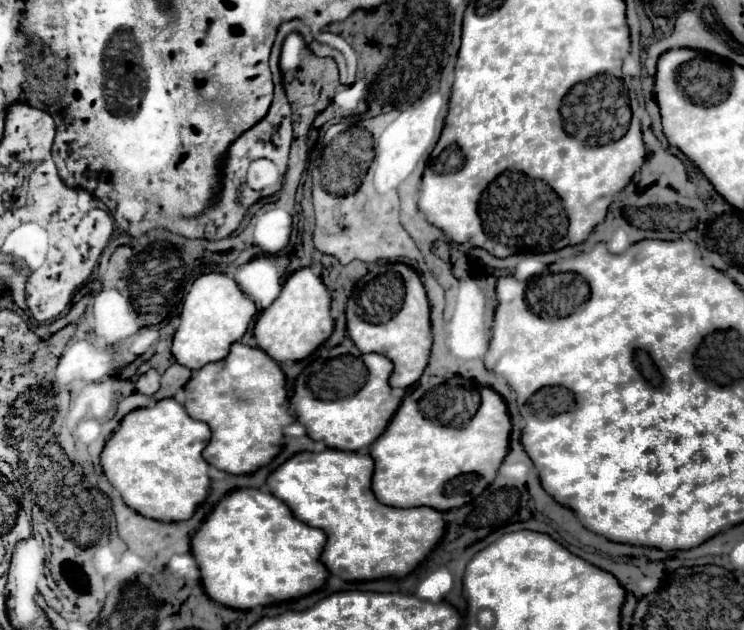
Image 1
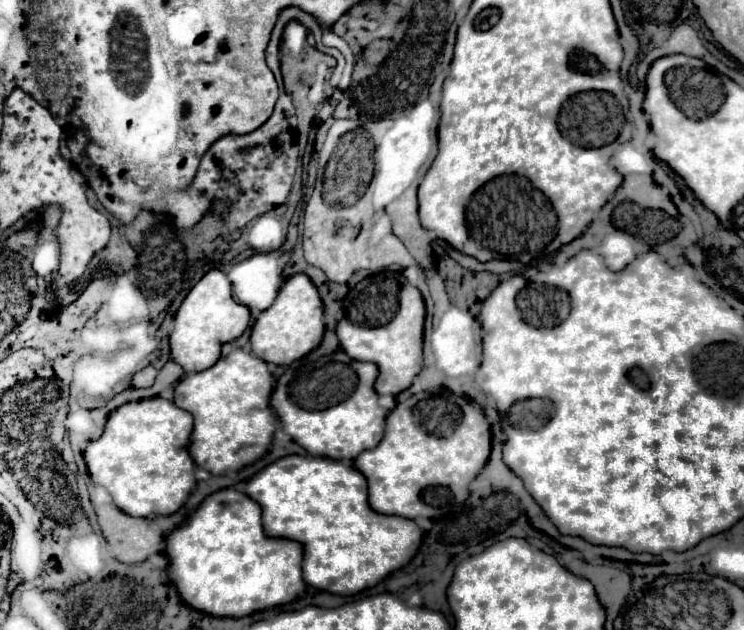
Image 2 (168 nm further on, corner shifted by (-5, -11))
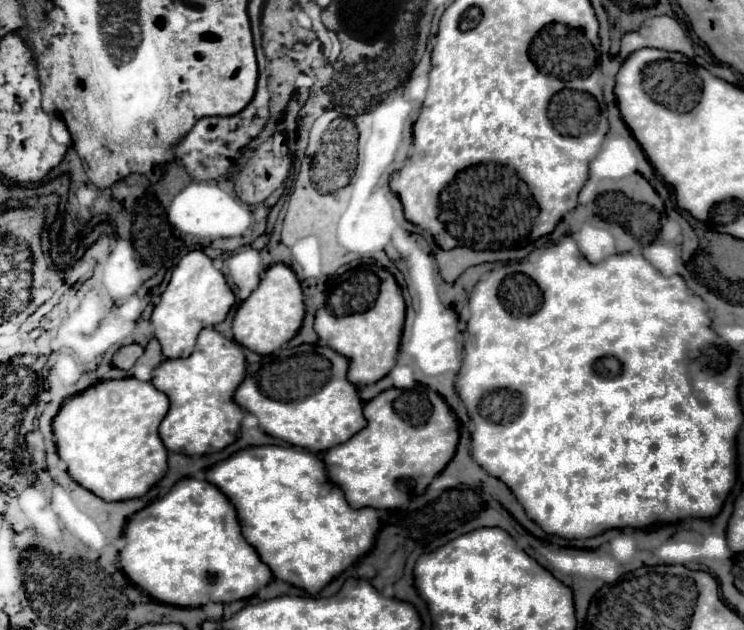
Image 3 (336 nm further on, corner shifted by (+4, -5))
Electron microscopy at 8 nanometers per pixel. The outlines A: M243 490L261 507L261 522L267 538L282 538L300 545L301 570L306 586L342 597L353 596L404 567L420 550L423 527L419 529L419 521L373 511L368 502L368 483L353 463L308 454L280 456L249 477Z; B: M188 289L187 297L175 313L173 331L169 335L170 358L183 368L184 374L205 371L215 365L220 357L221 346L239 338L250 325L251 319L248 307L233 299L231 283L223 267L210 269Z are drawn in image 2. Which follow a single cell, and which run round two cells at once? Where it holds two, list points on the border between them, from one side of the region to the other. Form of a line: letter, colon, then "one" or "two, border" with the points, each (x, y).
A: one
B: one

